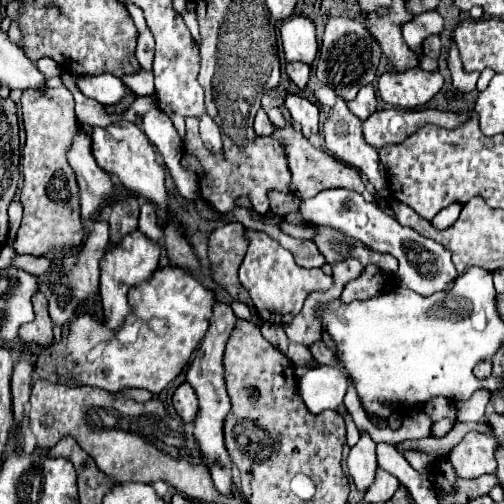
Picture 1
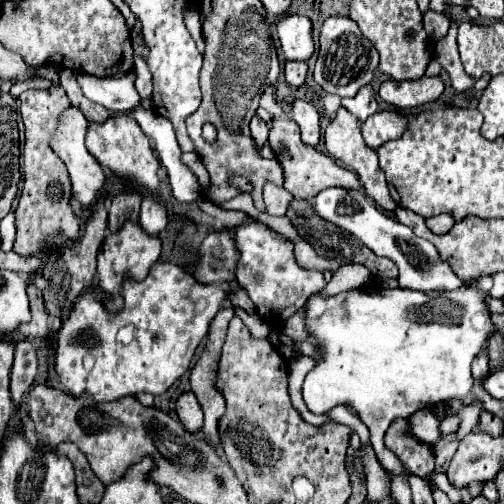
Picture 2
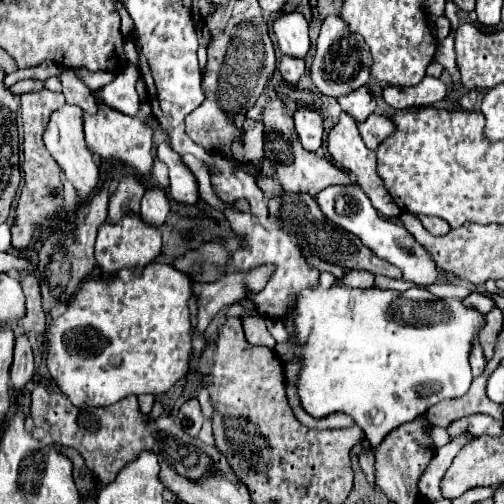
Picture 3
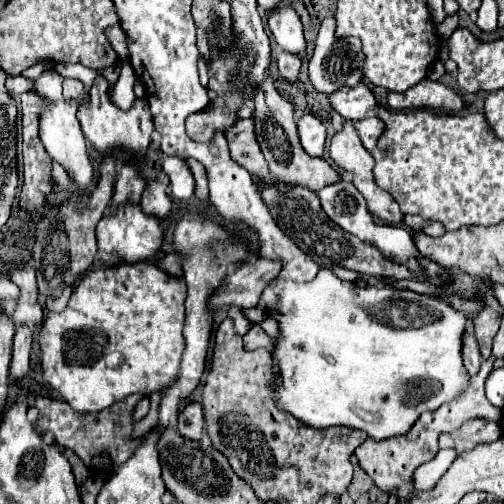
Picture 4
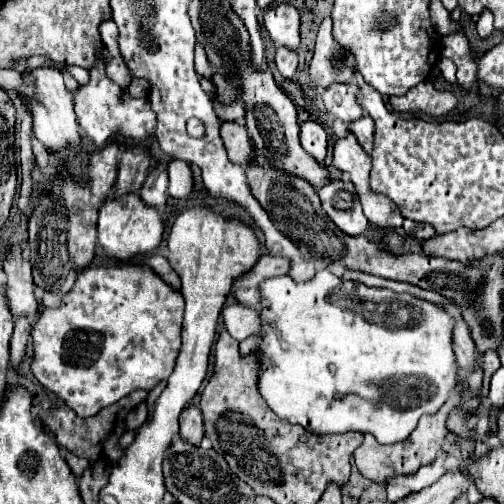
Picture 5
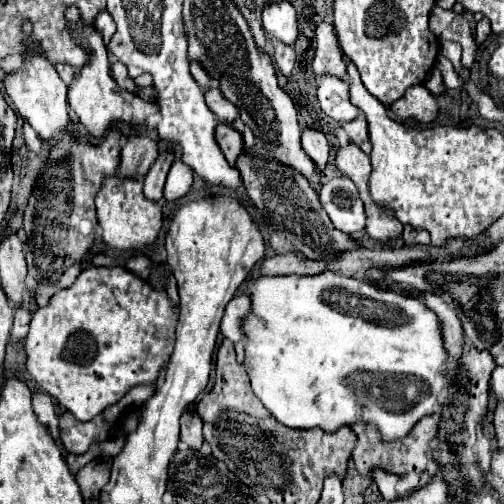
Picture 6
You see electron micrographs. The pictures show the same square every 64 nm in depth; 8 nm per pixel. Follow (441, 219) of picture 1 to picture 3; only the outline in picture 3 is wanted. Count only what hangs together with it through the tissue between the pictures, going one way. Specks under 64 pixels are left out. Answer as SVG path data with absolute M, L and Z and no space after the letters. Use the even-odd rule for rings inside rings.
M418 216L418 220L424 224L424 228L434 234L434 236L444 236L450 232L448 228L448 222L440 220L440 218L432 218L432 216Z

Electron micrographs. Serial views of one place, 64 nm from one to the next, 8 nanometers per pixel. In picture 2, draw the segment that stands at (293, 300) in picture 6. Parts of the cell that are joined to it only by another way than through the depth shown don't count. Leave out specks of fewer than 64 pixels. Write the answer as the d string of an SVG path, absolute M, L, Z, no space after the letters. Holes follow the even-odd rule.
M486 276L486 278L480 278L480 280L476 280L476 282L470 282L468 286L462 286L462 288L458 288L458 290L452 290L452 292L444 292L444 294L438 294L438 292L436 292L432 298L430 298L430 292L402 290L402 288L396 288L396 290L380 290L380 288L376 288L376 290L348 290L348 292L340 292L340 294L336 294L336 296L328 296L328 298L324 298L324 296L320 296L320 294L318 294L318 296L312 294L312 296L306 300L306 304L304 304L304 310L306 310L306 330L308 330L308 334L314 338L314 346L316 346L316 350L318 350L318 354L320 354L320 360L316 360L316 366L306 374L304 386L302 386L302 396L304 396L304 402L306 402L308 410L310 410L312 414L326 414L326 412L330 412L334 406L340 406L340 404L350 406L350 408L358 414L358 418L368 426L368 430L370 430L370 442L372 442L372 448L376 450L376 456L378 456L380 464L382 464L386 470L390 470L392 474L406 474L404 468L402 468L402 464L398 462L397 456L385 448L384 434L386 434L388 426L390 426L394 420L398 420L398 418L410 418L414 412L418 412L418 410L422 410L422 408L434 406L434 404L444 402L444 400L450 400L450 398L464 398L464 396L470 392L472 382L474 382L474 378L472 378L472 374L470 374L470 364L472 364L472 360L476 358L476 354L482 350L484 342L488 340L488 336L490 336L492 330L494 330L492 320L490 320L490 312L488 312L486 302L484 302L490 288L492 288L492 278Z

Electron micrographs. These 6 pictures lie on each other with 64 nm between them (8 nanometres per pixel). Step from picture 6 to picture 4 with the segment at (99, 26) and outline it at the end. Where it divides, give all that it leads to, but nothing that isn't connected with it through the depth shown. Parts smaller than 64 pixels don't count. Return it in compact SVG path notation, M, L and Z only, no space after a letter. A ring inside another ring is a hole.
M116 24L106 30L106 34L109 38L109 42L112 48L117 53L120 60L129 59L129 52L126 44L126 36L120 25Z

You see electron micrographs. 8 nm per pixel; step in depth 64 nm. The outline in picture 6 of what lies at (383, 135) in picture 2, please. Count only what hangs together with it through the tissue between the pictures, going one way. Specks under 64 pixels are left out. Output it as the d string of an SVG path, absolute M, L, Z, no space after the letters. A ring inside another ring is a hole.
M358 116L356 120L342 124L342 128L346 130L348 138L350 138L364 154L370 154L370 140L368 140L368 130L366 130L366 124L364 124L364 116Z

